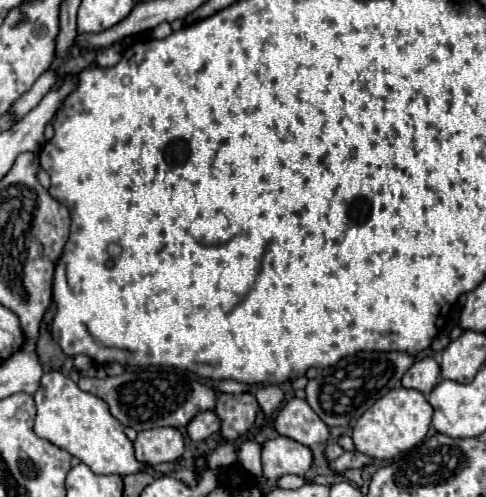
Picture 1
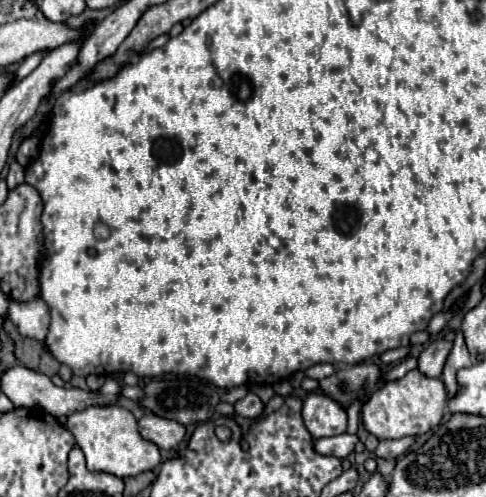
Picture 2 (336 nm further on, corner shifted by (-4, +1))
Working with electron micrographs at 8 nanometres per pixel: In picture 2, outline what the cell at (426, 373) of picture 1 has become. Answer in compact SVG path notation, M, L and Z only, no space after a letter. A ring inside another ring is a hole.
M447 340L431 342L417 358L419 372L429 376L429 378L439 378L441 372L443 372L449 350L451 350L451 342L447 342Z

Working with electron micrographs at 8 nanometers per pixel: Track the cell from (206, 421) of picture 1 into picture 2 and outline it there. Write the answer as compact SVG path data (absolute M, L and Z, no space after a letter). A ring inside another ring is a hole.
M247 394L239 402L235 402L235 412L245 416L245 418L255 418L263 412L263 402L255 394Z

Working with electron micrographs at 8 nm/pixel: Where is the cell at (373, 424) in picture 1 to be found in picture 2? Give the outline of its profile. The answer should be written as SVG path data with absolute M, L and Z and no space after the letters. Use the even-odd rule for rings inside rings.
M419 370L407 372L401 380L387 382L381 390L377 390L367 404L363 404L361 418L363 426L369 434L379 440L399 440L405 436L417 436L429 432L443 418L443 408L447 402L445 386L439 378L427 378L419 374Z

